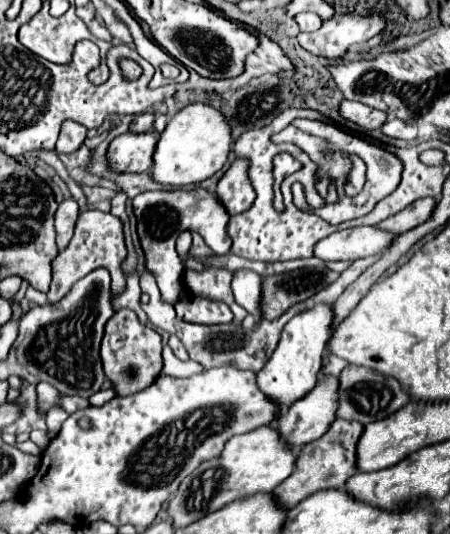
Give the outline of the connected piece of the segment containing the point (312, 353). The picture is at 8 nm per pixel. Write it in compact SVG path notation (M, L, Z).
M318 303L312 309L306 309L294 315L284 325L282 339L274 355L270 357L266 367L258 371L258 387L266 395L270 395L270 399L274 399L276 403L282 403L282 413L286 413L290 403L306 395L318 381L318 373L322 367L322 355L332 335L332 319L334 319L334 313L332 313L332 305L328 303Z

